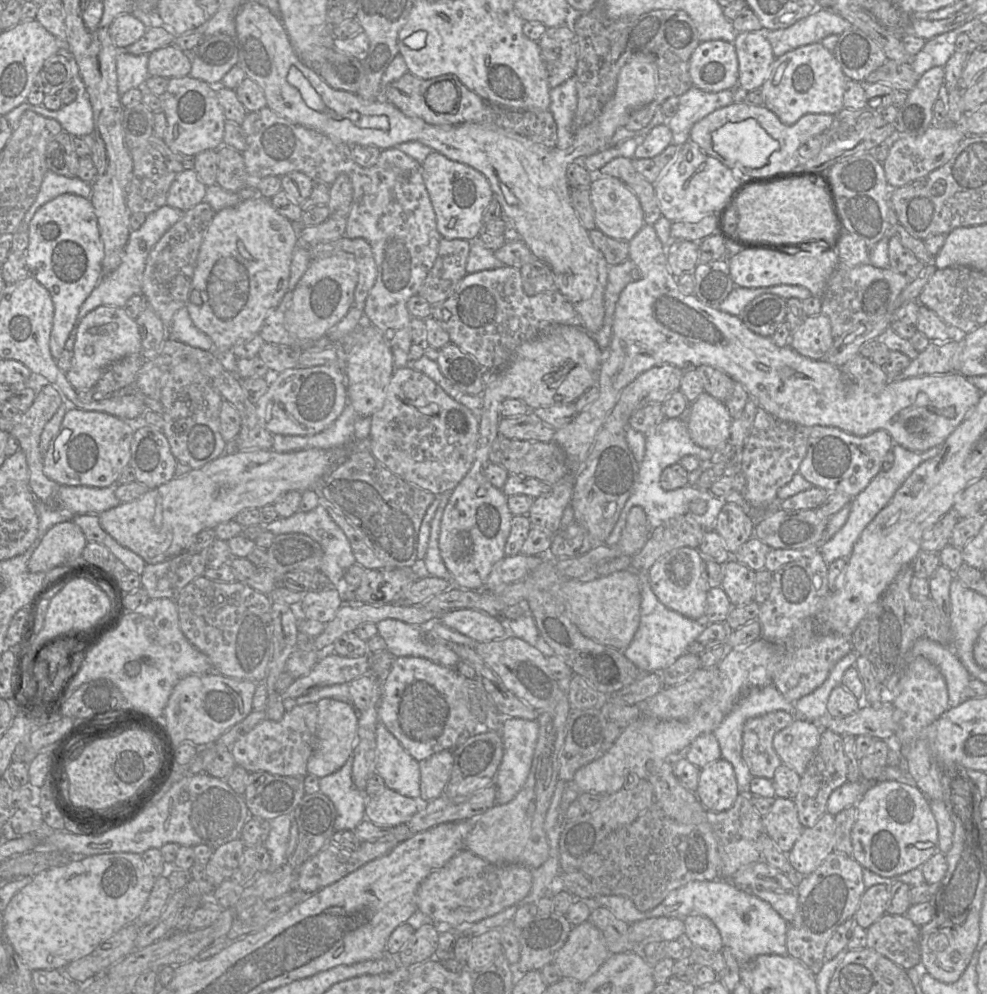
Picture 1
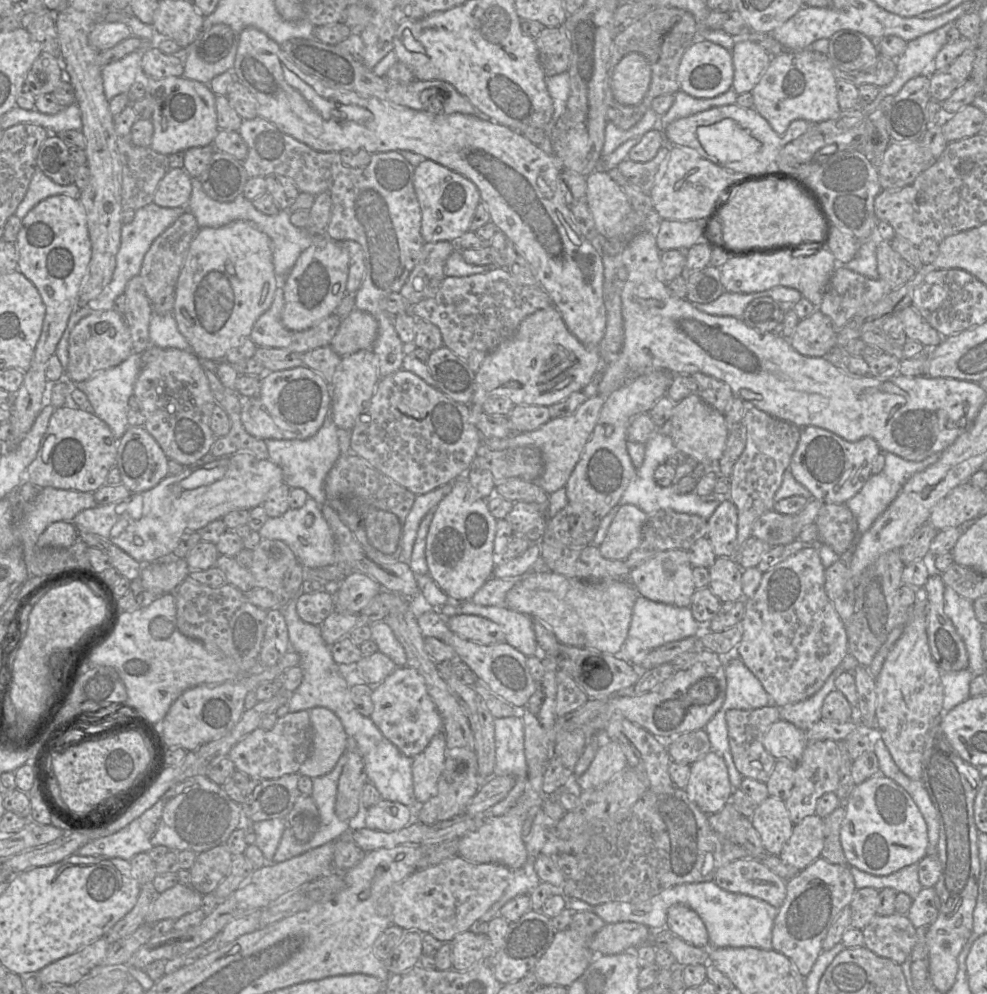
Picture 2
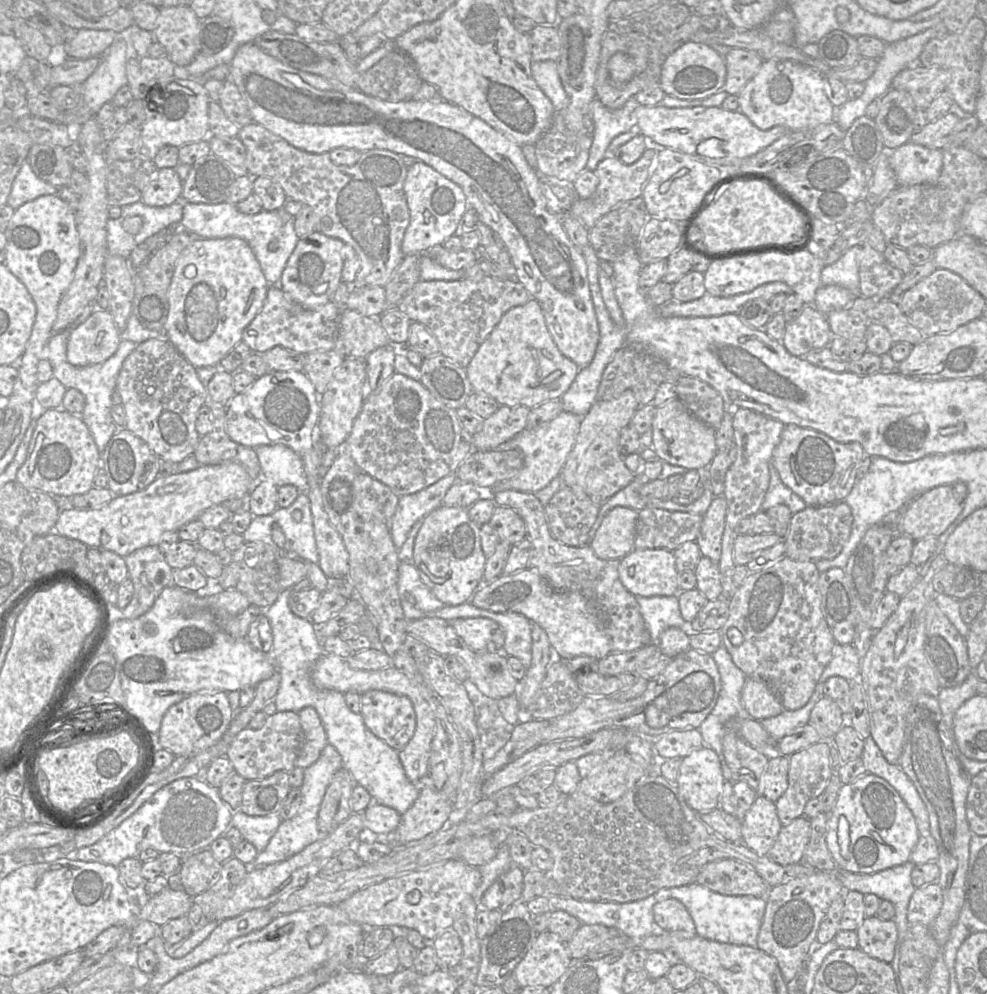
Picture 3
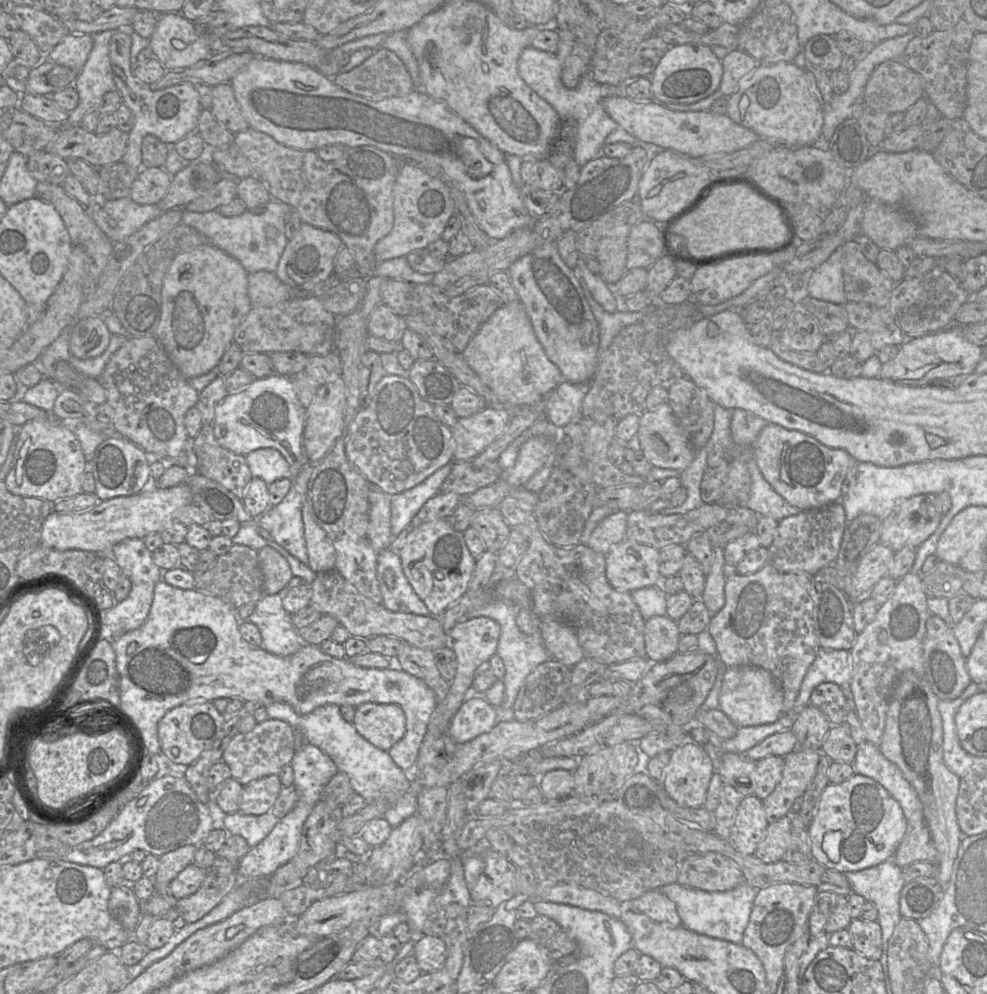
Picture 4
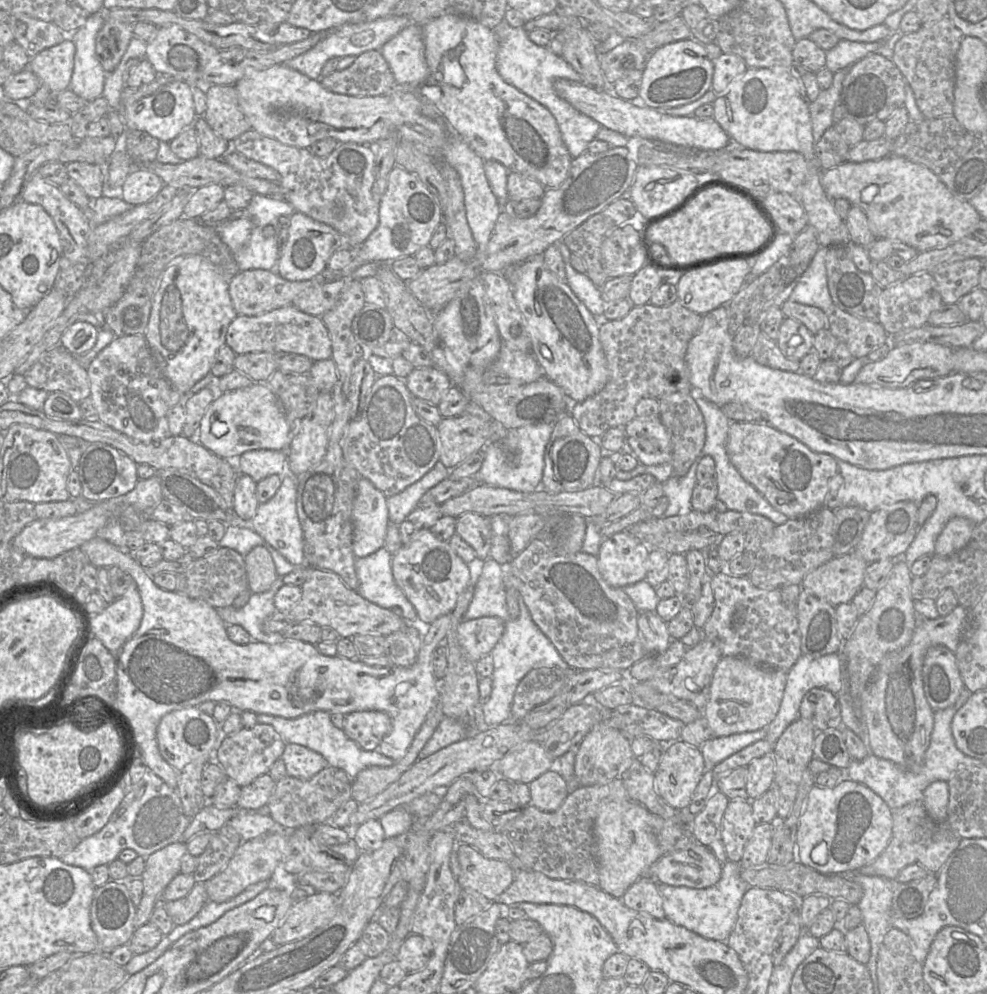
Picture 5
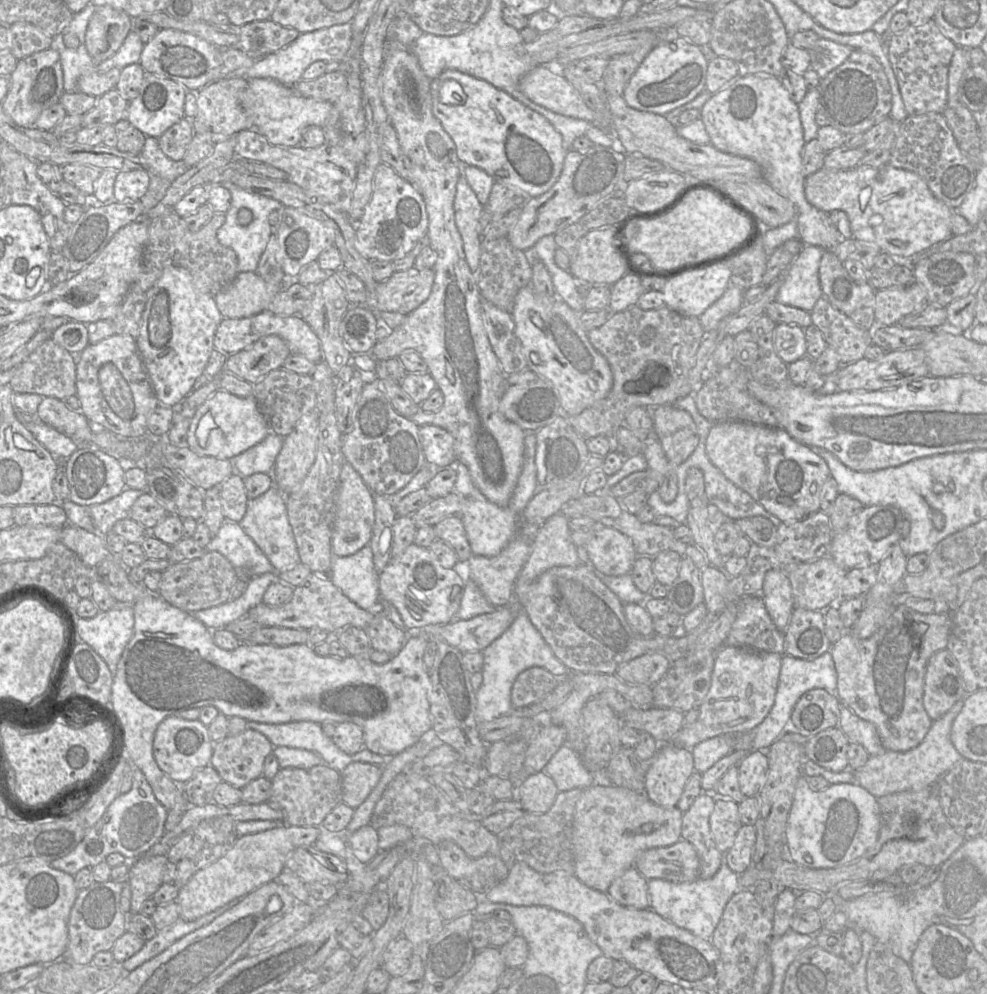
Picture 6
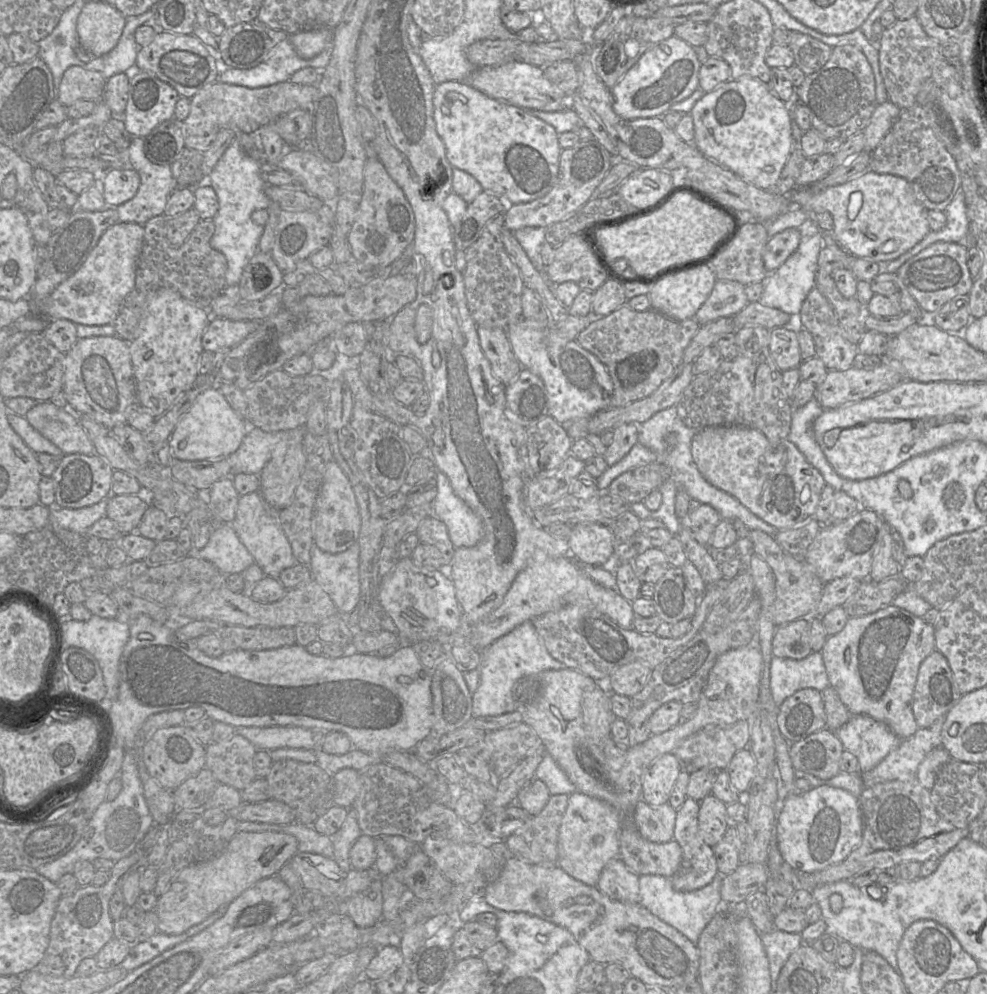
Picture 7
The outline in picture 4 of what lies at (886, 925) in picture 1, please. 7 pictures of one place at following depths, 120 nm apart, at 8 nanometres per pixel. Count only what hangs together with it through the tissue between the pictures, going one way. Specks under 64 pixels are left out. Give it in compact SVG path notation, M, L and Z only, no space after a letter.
M853 919L847 928L852 948L867 959L879 961L883 954L882 930L877 921Z

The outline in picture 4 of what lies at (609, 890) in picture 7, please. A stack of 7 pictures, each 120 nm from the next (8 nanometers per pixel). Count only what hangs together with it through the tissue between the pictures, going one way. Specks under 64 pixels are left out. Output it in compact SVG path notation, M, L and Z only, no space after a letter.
M658 889L649 890L631 902L634 910L655 922L670 926L682 925L676 904Z

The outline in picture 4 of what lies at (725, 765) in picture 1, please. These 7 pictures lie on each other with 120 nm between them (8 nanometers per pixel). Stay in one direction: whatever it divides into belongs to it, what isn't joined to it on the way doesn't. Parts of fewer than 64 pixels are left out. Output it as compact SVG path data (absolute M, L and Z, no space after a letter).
M686 742L670 751L661 784L677 804L699 808L704 805L714 773L713 763L703 745Z

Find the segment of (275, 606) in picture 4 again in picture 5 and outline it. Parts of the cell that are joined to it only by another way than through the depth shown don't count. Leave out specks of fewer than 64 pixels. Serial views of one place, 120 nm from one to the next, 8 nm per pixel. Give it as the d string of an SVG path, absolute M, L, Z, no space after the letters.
M282 577L274 581L269 590L263 593L251 593L245 606L235 609L232 606L218 608L217 613L223 622L228 625L243 627L254 639L252 642L276 644L285 641L282 633L265 633L262 630L263 622L277 610L274 605L274 596L285 585Z

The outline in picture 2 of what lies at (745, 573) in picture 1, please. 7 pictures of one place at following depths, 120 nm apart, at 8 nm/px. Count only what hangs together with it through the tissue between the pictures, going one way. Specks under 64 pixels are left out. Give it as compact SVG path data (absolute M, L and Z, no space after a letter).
M717 557L714 564L708 569L710 573L708 588L722 603L744 600L743 569L734 558Z

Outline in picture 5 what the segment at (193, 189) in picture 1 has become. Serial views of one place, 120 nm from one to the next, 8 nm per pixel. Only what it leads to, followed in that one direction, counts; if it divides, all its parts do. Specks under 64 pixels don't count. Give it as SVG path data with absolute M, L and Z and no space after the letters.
M135 163L135 168L129 173L122 185L121 198L131 205L143 204L157 195L164 185L159 176L148 169L141 169Z

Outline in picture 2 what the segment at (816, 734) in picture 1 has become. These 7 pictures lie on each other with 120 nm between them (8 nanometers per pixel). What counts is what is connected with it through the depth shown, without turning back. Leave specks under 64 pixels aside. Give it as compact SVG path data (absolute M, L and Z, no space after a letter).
M778 720L767 730L763 745L777 760L796 764L809 744L805 731L785 720Z

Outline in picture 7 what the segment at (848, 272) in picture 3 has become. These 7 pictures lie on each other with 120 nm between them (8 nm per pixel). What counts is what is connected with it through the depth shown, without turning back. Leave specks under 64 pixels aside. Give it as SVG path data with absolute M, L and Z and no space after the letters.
M823 233L801 236L800 243L793 254L762 282L763 291L758 302L764 306L779 309L796 318L806 296L815 287L817 259L823 247Z

